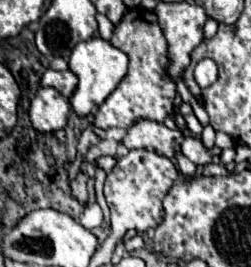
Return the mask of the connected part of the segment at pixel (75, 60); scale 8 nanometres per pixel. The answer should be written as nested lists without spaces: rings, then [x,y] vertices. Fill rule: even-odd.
[[[95,36],[95,38],[79,42],[75,46],[75,50],[71,54],[71,60],[69,60],[69,70],[79,78],[77,88],[69,98],[69,104],[71,104],[71,110],[79,118],[85,118],[85,116],[93,114],[95,108],[99,108],[101,102],[105,102],[105,98],[117,88],[117,84],[125,76],[127,58],[125,58],[125,54],[121,50],[109,46],[109,42]]]

